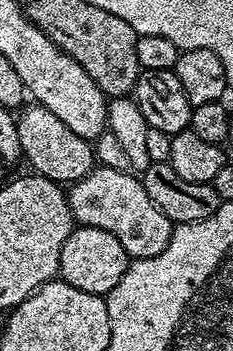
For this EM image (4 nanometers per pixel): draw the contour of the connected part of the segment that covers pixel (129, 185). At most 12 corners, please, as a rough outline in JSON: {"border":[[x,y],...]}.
{"border":[[98,165],[67,193],[74,223],[130,259],[159,256],[175,224],[136,173]]}

